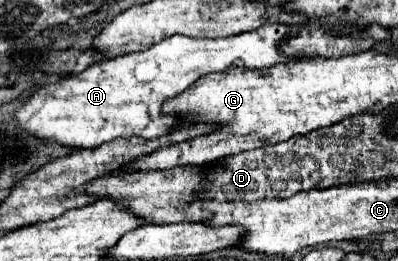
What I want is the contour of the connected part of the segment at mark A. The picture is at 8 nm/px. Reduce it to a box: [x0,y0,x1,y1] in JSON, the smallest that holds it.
[17,24,301,148]

